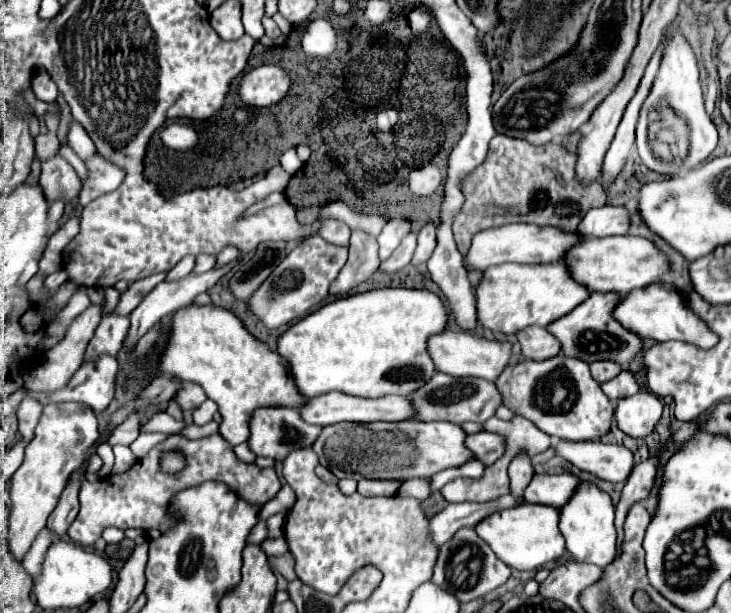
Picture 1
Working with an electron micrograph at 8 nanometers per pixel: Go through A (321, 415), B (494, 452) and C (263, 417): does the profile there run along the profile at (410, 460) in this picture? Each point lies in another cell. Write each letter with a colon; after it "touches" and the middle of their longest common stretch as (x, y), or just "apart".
A: touches (368, 422)
B: touches (467, 447)
C: touches (317, 437)

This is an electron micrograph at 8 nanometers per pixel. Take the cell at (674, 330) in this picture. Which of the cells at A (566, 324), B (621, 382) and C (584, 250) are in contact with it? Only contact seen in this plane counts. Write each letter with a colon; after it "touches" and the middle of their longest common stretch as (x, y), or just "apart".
A: touches (622, 324)
B: apart
C: touches (641, 287)

